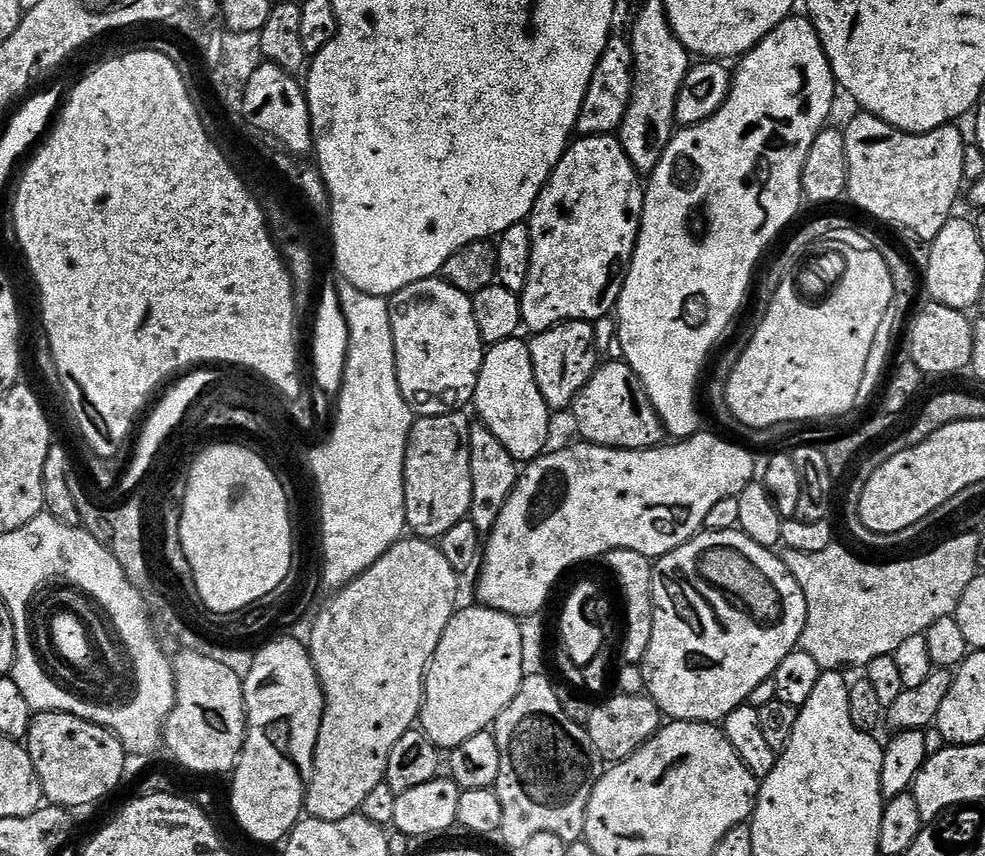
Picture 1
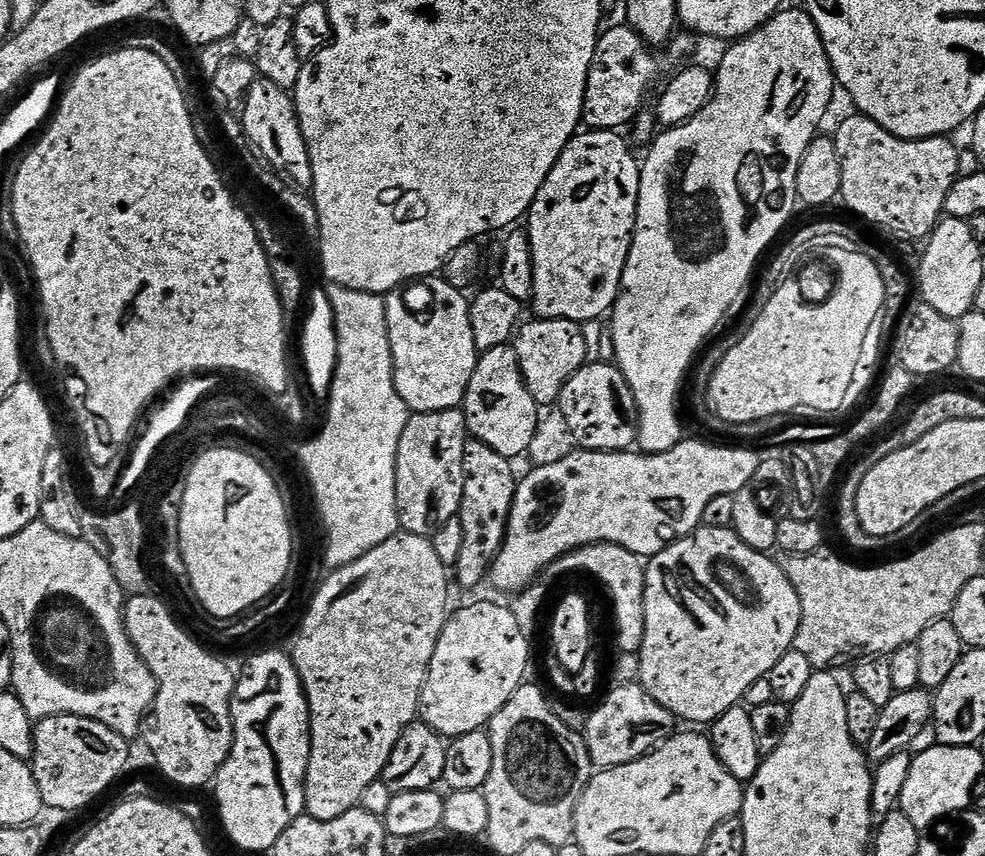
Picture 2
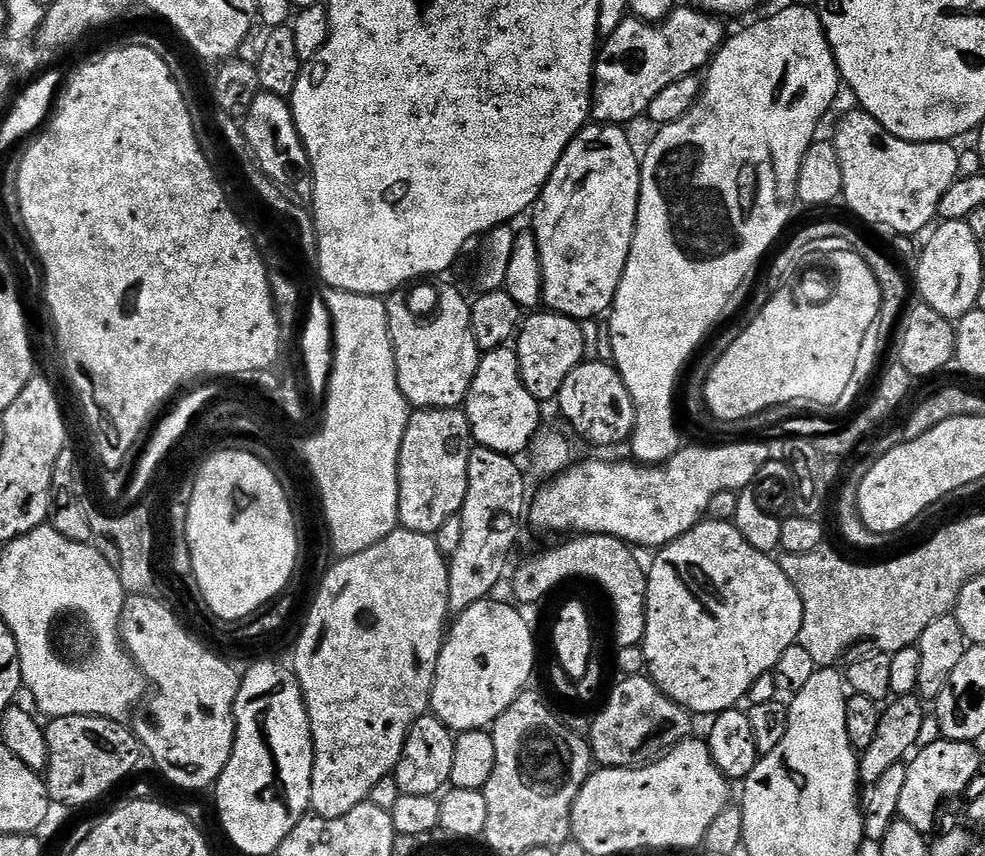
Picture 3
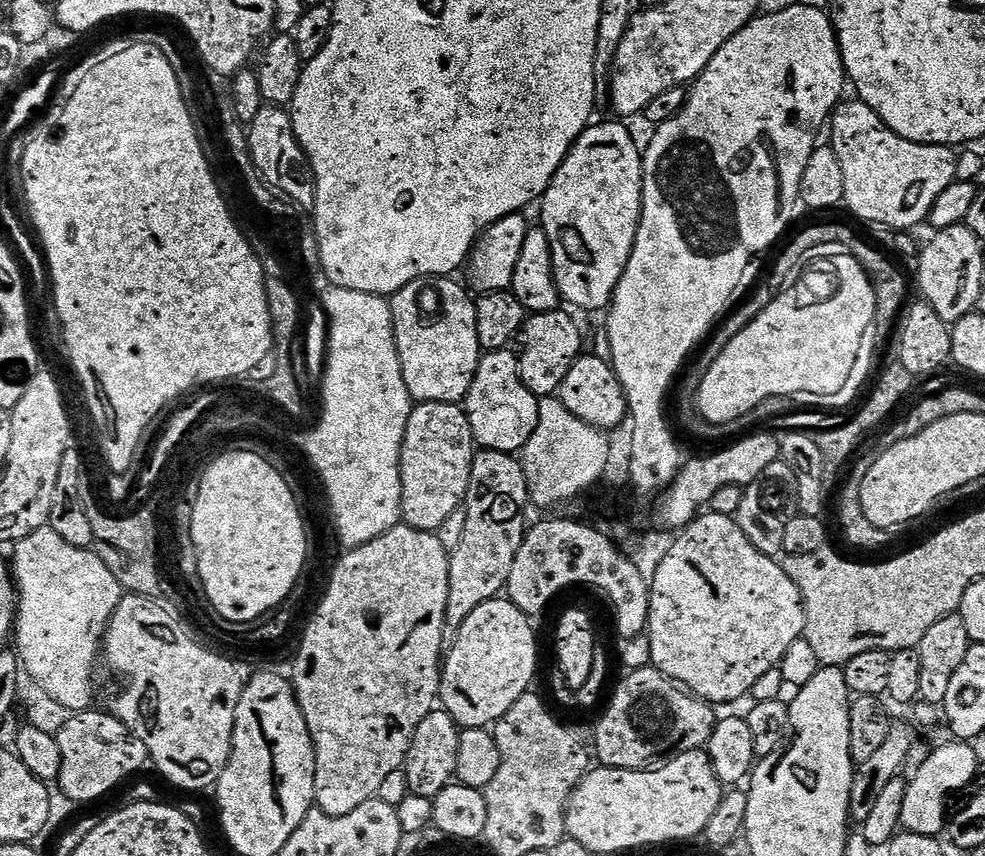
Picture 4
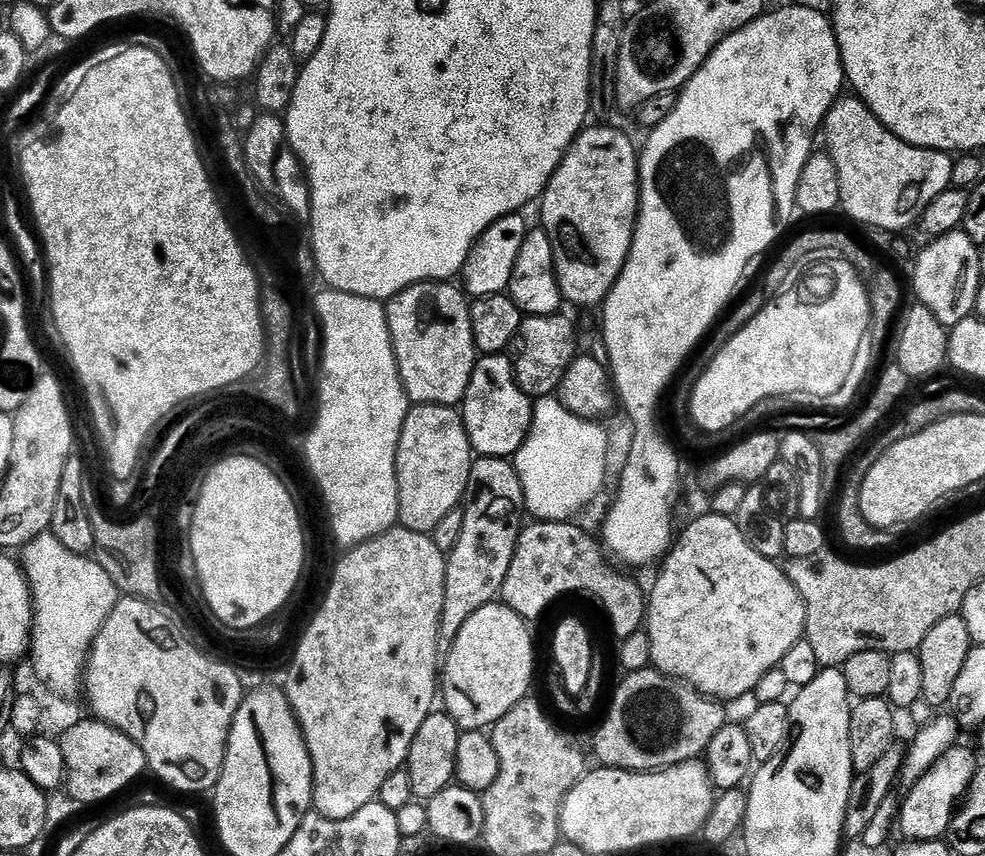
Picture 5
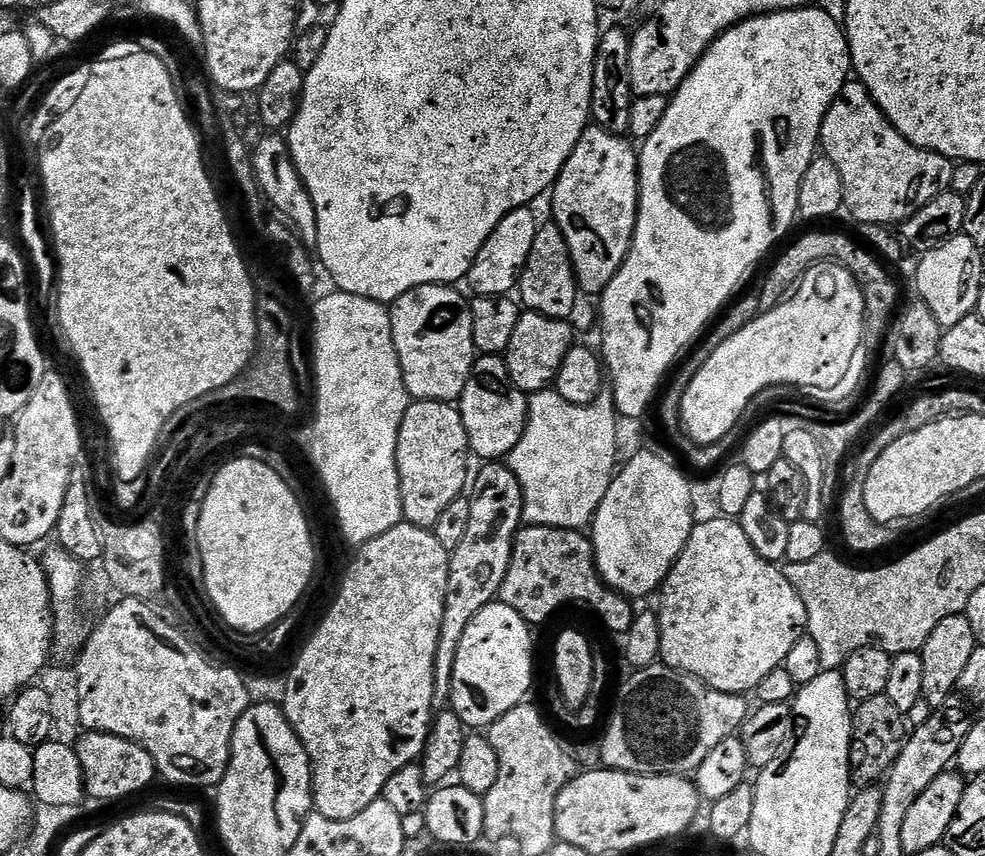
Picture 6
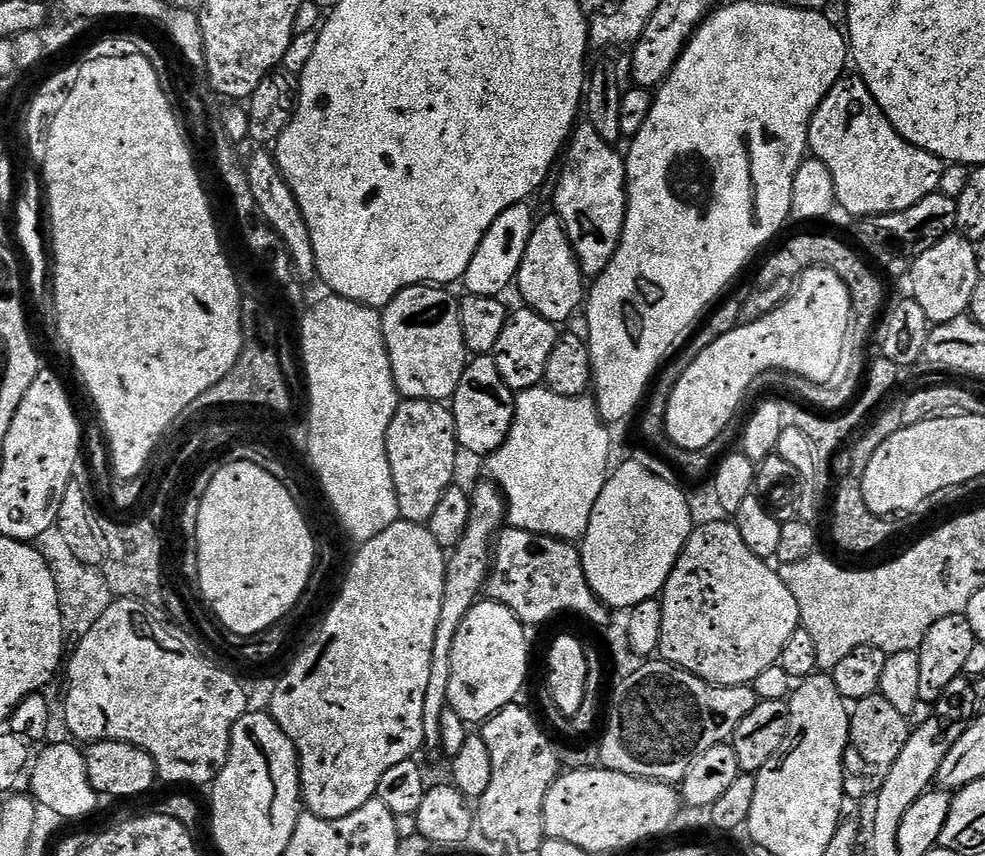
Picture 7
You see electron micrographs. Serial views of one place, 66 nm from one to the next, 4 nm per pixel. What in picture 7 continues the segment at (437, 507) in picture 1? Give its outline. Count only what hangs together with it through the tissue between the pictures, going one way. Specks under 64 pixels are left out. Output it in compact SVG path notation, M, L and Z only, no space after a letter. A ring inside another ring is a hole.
M405 399L396 408L394 418L390 422L390 430L386 434L386 450L390 470L396 486L396 497L400 507L400 515L412 524L427 525L434 514L442 494L453 487L456 476L456 419L452 417L452 409L447 403L434 400Z

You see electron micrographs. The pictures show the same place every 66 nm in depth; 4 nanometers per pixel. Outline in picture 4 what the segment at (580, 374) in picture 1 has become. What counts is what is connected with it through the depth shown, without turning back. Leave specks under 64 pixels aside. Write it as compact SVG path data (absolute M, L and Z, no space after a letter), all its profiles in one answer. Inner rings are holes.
M563 310L537 312L525 319L522 329L524 345L518 348L520 377L525 386L538 398L555 397L562 386L562 378L570 374L570 366L582 355L580 328Z

